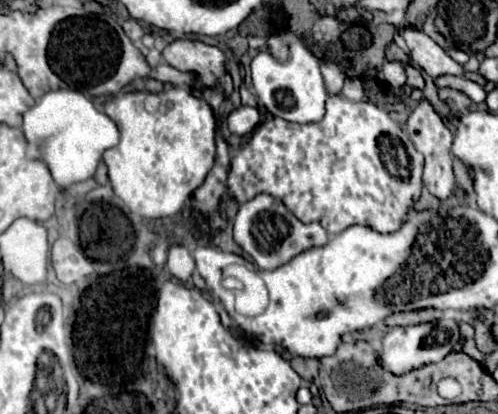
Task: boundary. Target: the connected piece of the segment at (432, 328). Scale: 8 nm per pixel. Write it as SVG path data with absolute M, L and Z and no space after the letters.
M442 318L436 322L426 322L426 324L416 324L416 326L396 326L392 328L384 338L382 338L382 350L380 350L380 362L384 368L390 372L410 372L414 368L420 368L424 364L440 362L444 356L454 352L460 344L462 330L454 318Z

